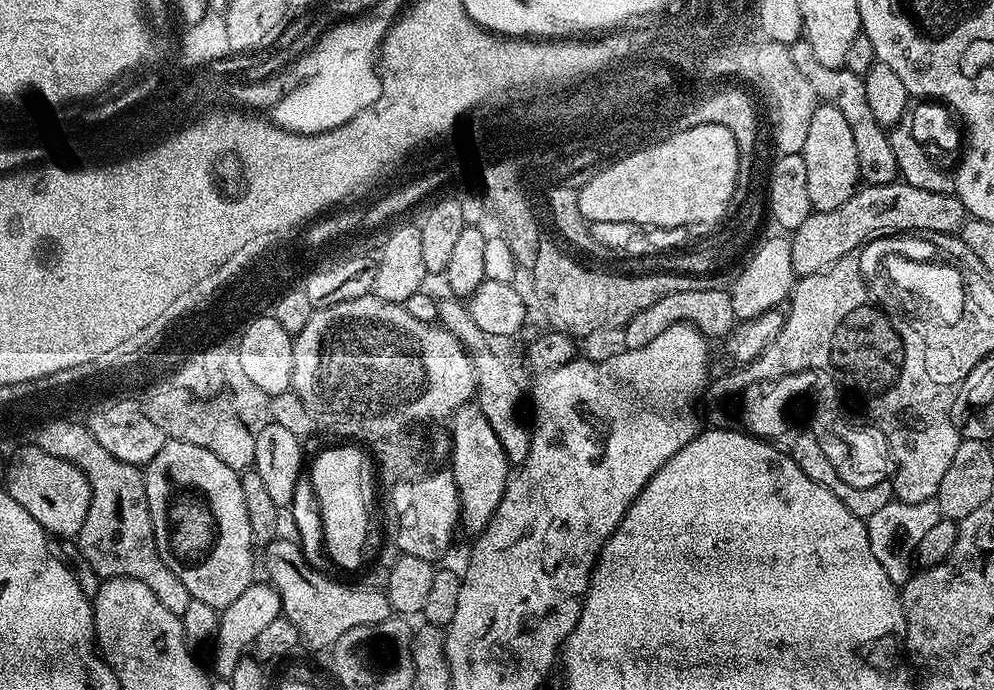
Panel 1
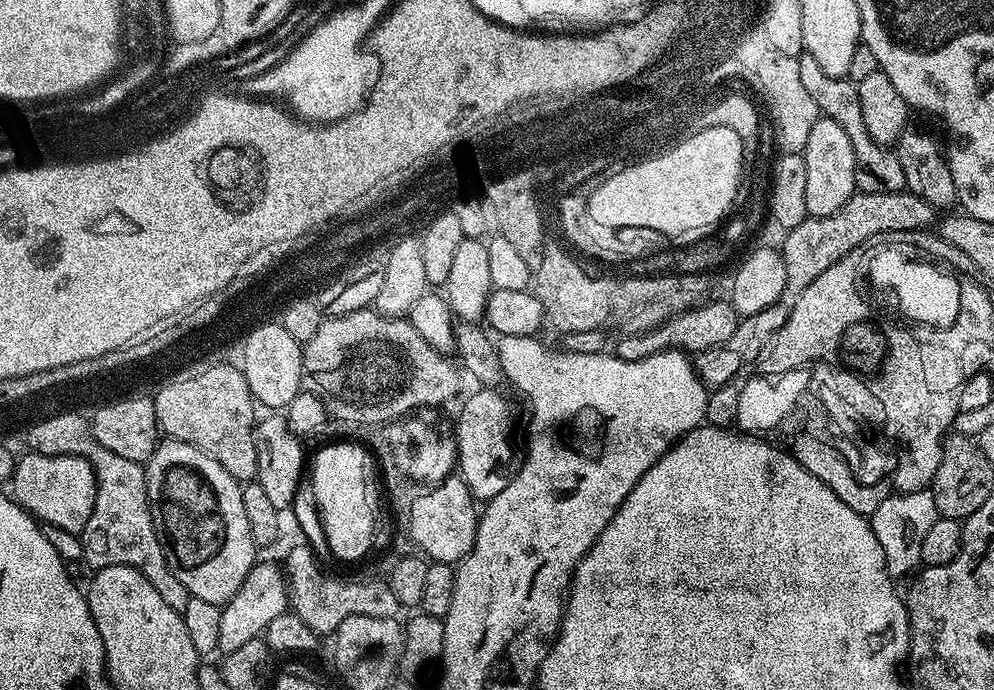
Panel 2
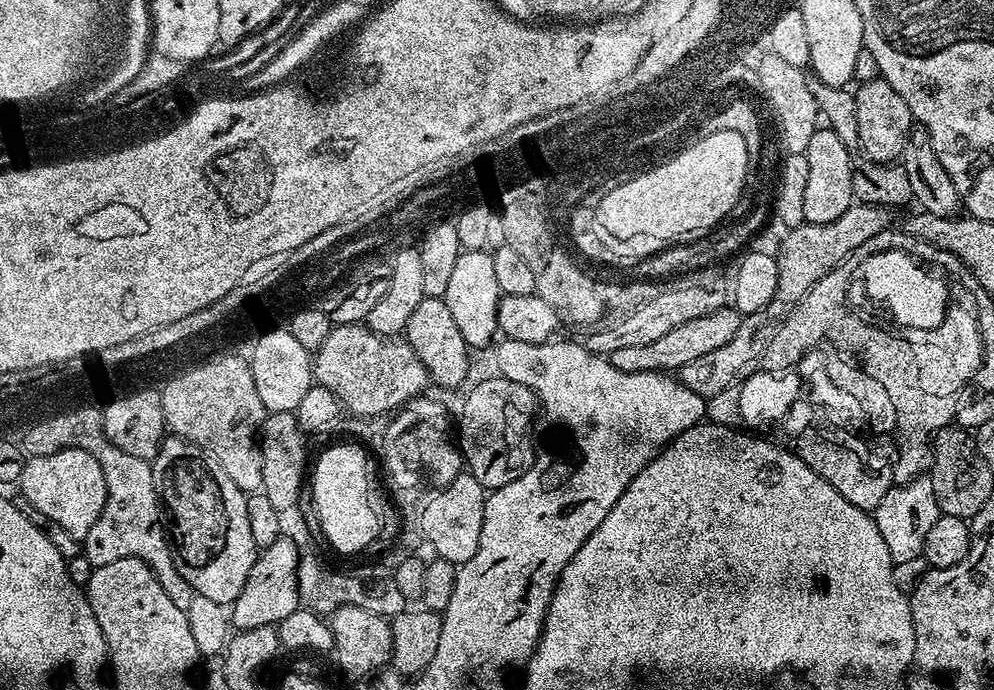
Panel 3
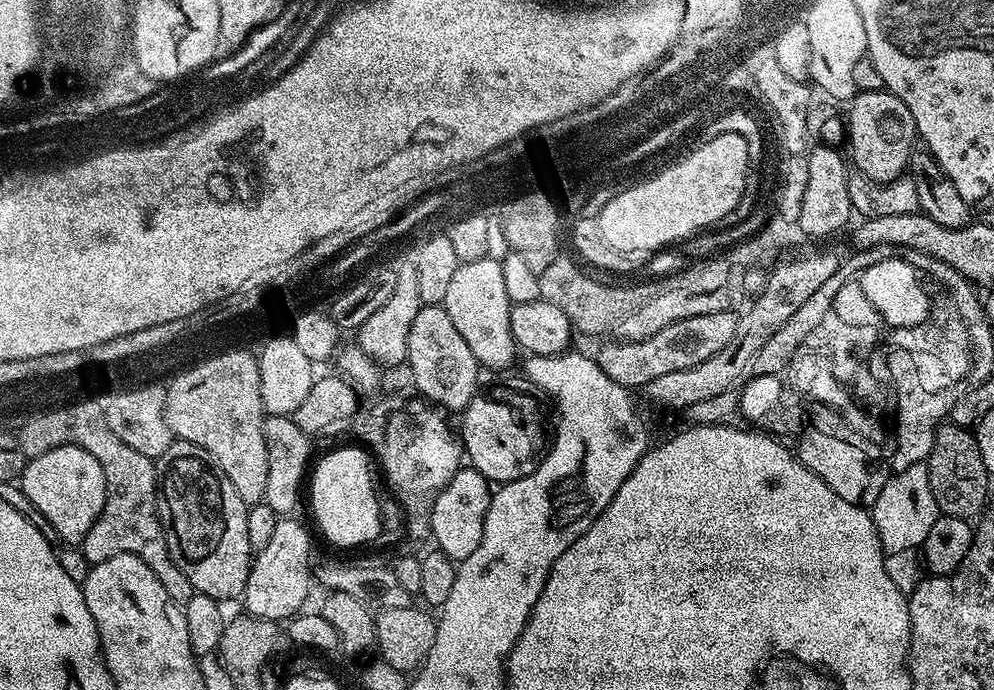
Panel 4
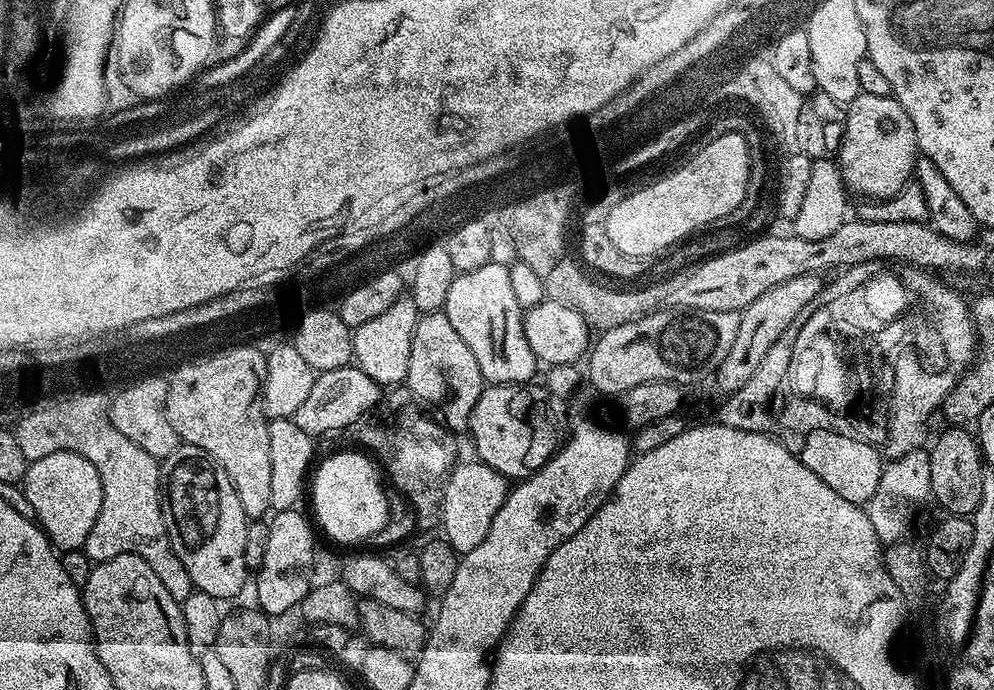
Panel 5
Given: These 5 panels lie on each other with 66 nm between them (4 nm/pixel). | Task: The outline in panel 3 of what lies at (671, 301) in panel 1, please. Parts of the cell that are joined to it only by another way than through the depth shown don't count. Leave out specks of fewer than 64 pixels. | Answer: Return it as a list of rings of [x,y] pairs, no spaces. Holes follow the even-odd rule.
[[[721,306],[714,314],[706,314],[702,318],[690,318],[690,322],[682,322],[682,326],[674,326],[670,334],[662,334],[658,342],[650,342],[650,346],[625,346],[622,350],[614,350],[611,354],[612,364],[618,370],[627,372],[659,372],[661,370],[679,370],[694,358],[702,358],[702,354],[710,354],[710,350],[718,350],[718,346],[726,346],[730,338],[734,338],[742,316],[735,307]]]

